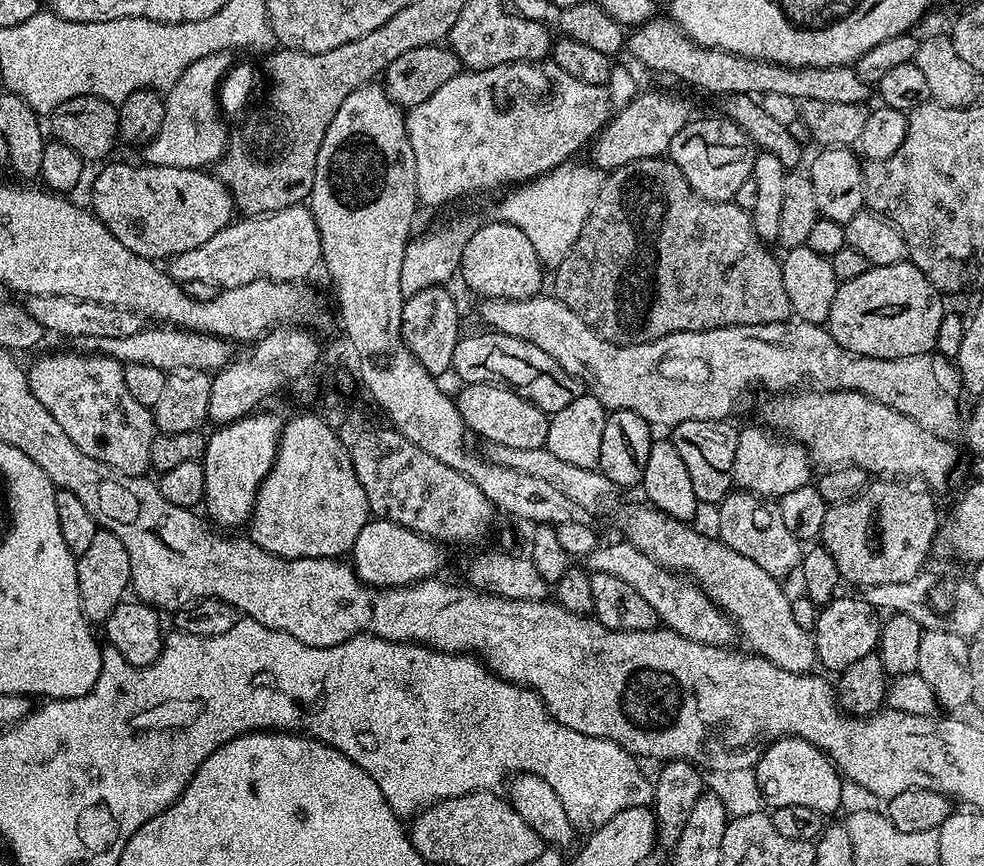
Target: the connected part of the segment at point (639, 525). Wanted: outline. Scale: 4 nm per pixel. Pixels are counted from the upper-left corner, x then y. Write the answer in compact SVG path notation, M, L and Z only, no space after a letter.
M644 502L632 504L620 512L620 528L624 531L623 539L633 544L638 550L642 550L642 554L654 558L654 562L658 562L664 568L679 572L699 584L702 591L731 618L736 625L737 633L748 639L747 647L755 655L765 656L770 662L774 662L774 666L782 666L782 670L811 673L818 664L816 641L809 629L798 626L798 622L794 622L792 601L789 593L786 594L780 589L781 581L766 574L766 570L762 570L762 566L757 566L755 562L750 562L750 558L742 558L738 550L730 550L730 546L723 544L720 539L712 537L711 540L710 537L695 532L692 527L691 523L675 520L672 516Z

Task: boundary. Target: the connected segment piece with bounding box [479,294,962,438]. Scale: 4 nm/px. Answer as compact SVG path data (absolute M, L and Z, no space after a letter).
M552 294L531 296L526 300L484 298L479 301L480 316L493 332L517 336L543 350L569 372L598 402L608 410L634 410L650 425L661 424L671 430L682 422L699 420L728 420L740 399L752 387L765 388L768 394L788 394L809 380L809 385L830 392L860 392L874 398L898 414L906 414L935 436L951 437L960 428L960 372L949 357L935 351L914 354L910 358L870 358L847 352L829 334L824 324L811 324L805 320L789 318L769 324L743 324L725 328L707 328L701 332L679 332L651 340L645 344L612 344L582 322L570 306Z

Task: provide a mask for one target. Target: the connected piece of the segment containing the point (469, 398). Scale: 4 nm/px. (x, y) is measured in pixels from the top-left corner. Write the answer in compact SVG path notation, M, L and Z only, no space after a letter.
M464 384L460 393L455 393L454 399L458 414L462 414L462 422L468 427L469 433L485 436L489 444L512 446L515 449L534 450L543 448L547 442L549 413L541 410L533 400L523 400L519 392L502 384Z

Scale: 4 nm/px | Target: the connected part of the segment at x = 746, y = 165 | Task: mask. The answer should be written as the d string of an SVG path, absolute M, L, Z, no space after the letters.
M717 116L689 120L682 130L678 130L678 134L674 134L674 142L670 142L667 155L678 166L678 170L682 170L686 182L690 182L692 189L703 200L732 202L738 194L738 186L752 179L752 167L758 149L748 133L742 131L733 120Z

